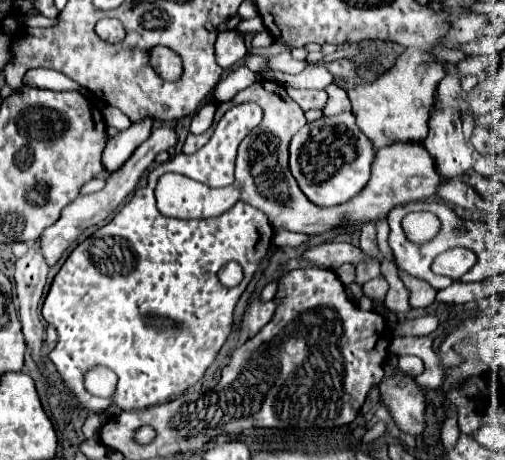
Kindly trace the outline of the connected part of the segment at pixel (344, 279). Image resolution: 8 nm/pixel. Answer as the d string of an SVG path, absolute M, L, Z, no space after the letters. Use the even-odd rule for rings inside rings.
M343 264L337 271L337 276L344 285L348 285L355 280L355 266Z

